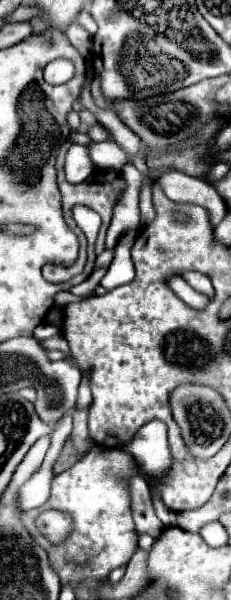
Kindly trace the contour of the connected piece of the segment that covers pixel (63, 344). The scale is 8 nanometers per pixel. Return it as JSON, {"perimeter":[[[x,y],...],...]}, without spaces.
{"perimeter":[[[55,335],[55,337],[47,339],[47,341],[41,341],[41,347],[43,347],[45,351],[53,351],[53,349],[63,351],[67,357],[71,355],[71,353],[69,353],[69,345],[67,345],[67,341],[65,341],[63,335]]]}

